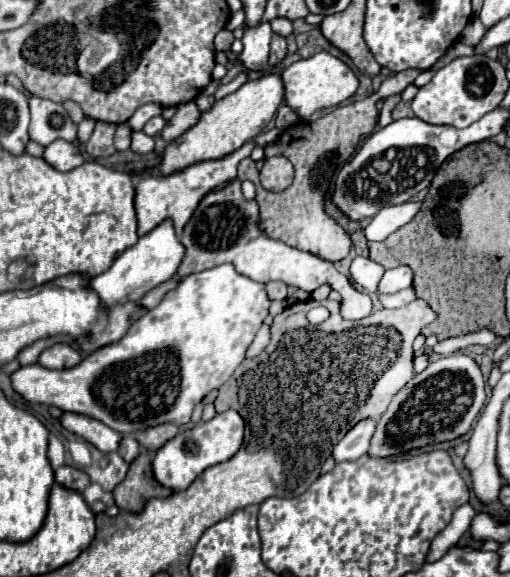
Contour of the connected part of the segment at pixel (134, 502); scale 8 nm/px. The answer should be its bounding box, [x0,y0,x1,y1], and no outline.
[112,453,172,511]

